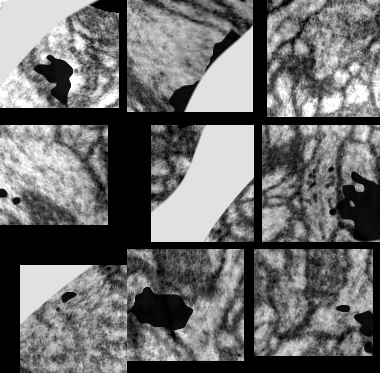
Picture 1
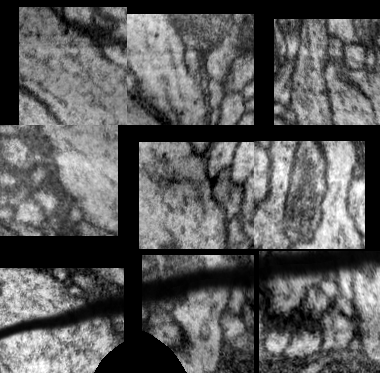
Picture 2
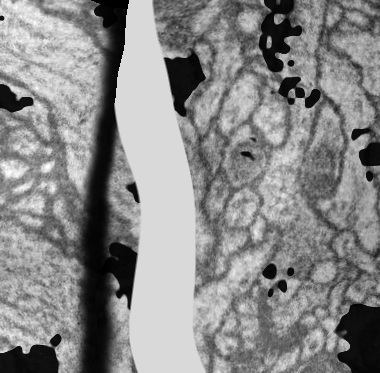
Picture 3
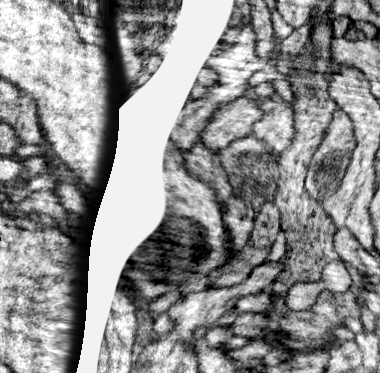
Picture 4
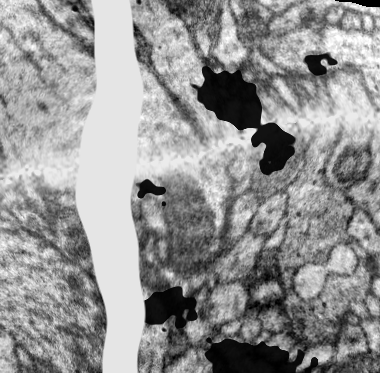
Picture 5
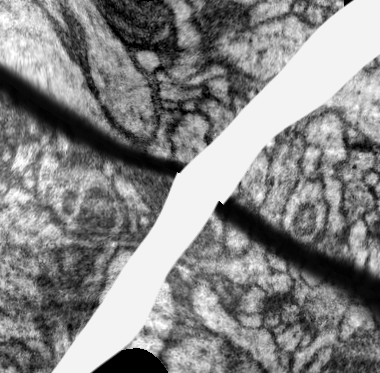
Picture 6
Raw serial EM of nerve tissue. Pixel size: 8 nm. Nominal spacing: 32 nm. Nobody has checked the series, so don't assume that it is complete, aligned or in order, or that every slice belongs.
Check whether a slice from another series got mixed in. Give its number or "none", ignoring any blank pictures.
none

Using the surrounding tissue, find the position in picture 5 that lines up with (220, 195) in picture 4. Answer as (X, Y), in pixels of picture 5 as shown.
(241, 186)

